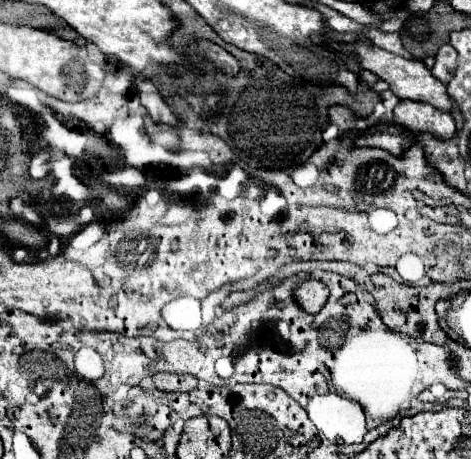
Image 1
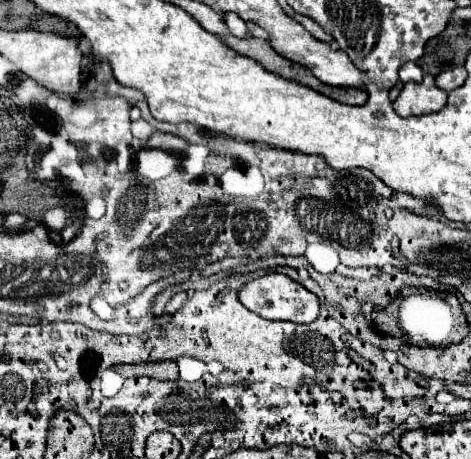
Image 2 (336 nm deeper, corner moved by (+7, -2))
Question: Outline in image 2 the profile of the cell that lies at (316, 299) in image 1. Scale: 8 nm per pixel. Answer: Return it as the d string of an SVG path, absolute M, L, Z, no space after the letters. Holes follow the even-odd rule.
M276 272L248 282L240 290L240 302L248 310L256 312L258 316L262 316L266 320L288 320L294 324L310 324L320 316L320 298L316 294L312 294L310 290L306 290L296 280L292 280L284 274L276 274Z

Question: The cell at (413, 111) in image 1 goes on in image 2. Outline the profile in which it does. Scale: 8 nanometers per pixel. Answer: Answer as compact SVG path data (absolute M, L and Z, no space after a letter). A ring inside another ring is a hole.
M426 74L420 84L404 84L400 96L394 100L394 110L400 116L420 116L438 112L446 104L446 92L434 84L434 76Z

